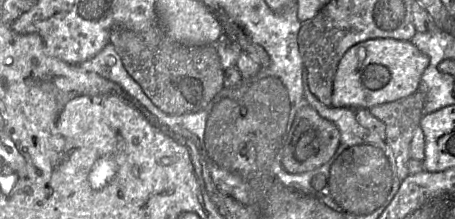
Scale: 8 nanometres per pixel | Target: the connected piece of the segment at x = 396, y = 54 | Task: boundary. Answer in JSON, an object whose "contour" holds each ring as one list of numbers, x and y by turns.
{"contour":[[373,38,350,47,338,63,333,80,333,107,369,109,396,101,417,91,429,58,411,41]]}

